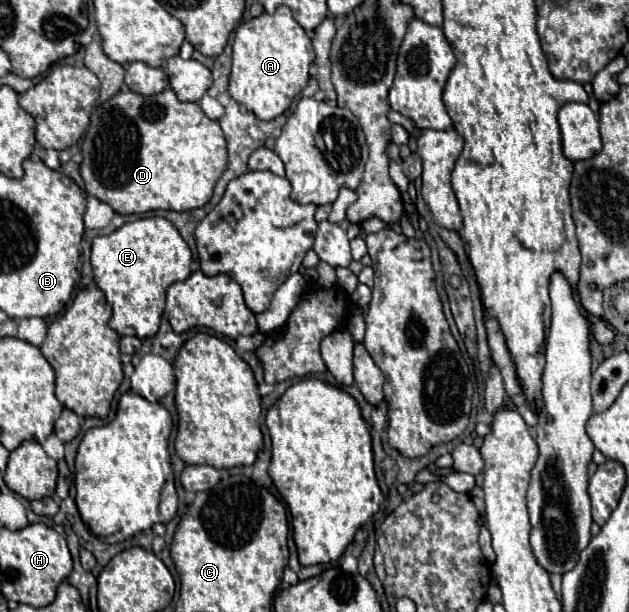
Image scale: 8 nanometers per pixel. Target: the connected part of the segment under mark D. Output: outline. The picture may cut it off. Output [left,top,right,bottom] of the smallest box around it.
[81,88,227,214]

